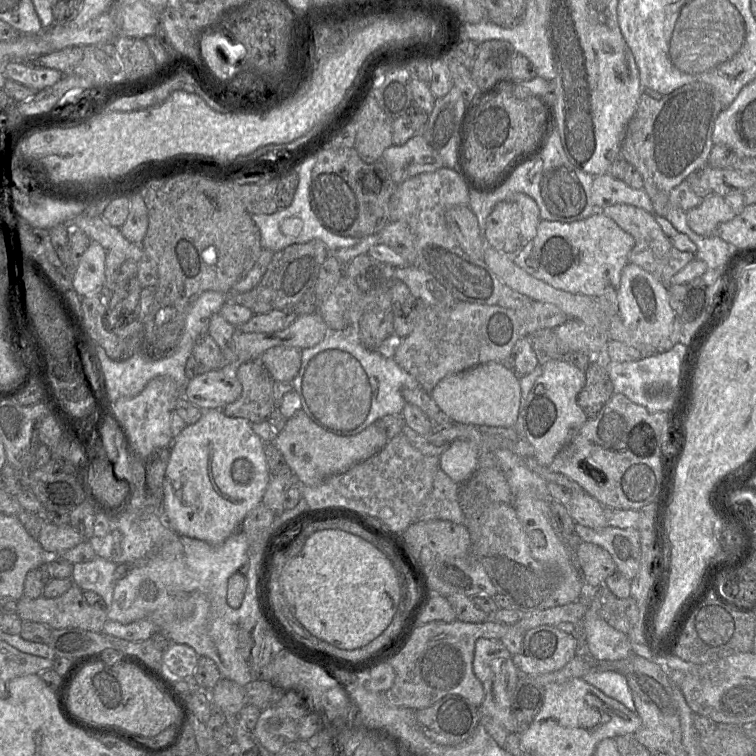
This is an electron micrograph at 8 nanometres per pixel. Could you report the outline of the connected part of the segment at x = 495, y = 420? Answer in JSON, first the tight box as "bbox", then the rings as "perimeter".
{"bbox":[430,362,520,428],"perimeter":[[[496,362],[446,376],[430,394],[442,413],[454,423],[511,428],[520,412],[520,380],[512,369]]]}

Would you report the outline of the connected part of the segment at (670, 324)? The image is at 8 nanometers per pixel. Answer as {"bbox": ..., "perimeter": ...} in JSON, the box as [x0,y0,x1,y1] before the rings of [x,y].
{"bbox":[617,264,682,352],"perimeter":[[[626,264],[621,272],[617,299],[623,324],[643,343],[655,346],[656,352],[666,352],[682,341],[680,325],[669,302],[668,286],[649,272],[636,264]]]}

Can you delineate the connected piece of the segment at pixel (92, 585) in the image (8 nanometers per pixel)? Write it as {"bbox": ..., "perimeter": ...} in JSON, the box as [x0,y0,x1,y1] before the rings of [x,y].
{"bbox":[71,556,117,609],"perimeter":[[[99,556],[89,562],[73,564],[71,579],[83,591],[97,593],[105,602],[105,609],[111,605],[117,564]]]}

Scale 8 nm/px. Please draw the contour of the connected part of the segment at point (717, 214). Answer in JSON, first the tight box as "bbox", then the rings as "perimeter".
{"bbox":[687,193,736,237],"perimeter":[[[711,193],[699,206],[688,211],[687,223],[696,234],[709,237],[716,234],[720,224],[735,216],[736,213],[723,196]]]}

